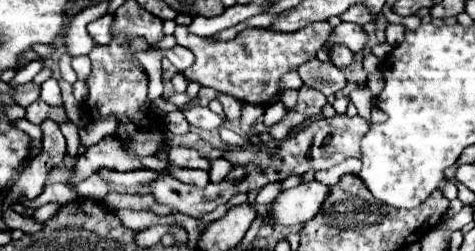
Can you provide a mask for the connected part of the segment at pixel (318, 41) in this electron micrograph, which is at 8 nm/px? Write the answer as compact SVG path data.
M313 22L295 32L277 32L267 28L245 28L229 42L217 42L189 34L189 26L179 24L175 28L177 44L189 48L195 54L195 64L183 74L203 86L213 86L215 90L229 94L247 104L267 106L281 92L281 76L297 70L301 64L315 58L317 50L325 46L333 26L325 22Z

